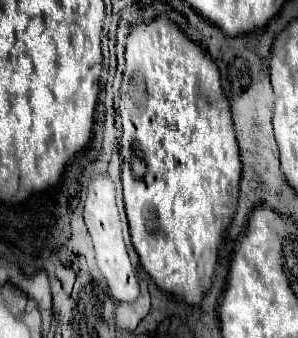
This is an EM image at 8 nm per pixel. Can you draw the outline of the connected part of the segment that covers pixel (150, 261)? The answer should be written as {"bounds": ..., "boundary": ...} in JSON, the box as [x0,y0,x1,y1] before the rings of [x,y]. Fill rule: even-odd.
{"bounds":[120,19,242,305],"boundary":[[[150,19],[150,21],[140,21],[140,23],[132,23],[130,31],[128,31],[128,41],[126,41],[126,71],[124,71],[124,79],[122,79],[122,87],[120,87],[120,123],[122,123],[122,139],[124,139],[124,159],[130,165],[130,155],[138,155],[144,163],[146,163],[146,173],[142,177],[134,177],[132,165],[130,167],[122,167],[122,185],[124,185],[124,203],[126,203],[126,215],[128,215],[128,223],[130,223],[130,235],[132,235],[132,243],[134,249],[140,255],[140,263],[146,269],[146,273],[152,277],[152,281],[172,293],[178,299],[188,301],[190,305],[198,305],[204,291],[210,287],[212,281],[212,271],[218,259],[218,247],[220,247],[220,239],[224,235],[224,229],[228,227],[228,223],[232,221],[234,209],[236,209],[236,199],[238,199],[238,185],[240,185],[240,175],[242,175],[242,163],[240,163],[240,153],[238,153],[238,141],[236,141],[236,131],[234,131],[234,123],[232,123],[232,113],[230,113],[230,103],[224,97],[224,91],[220,87],[220,71],[218,65],[214,63],[214,59],[204,53],[204,49],[200,45],[196,45],[194,41],[190,41],[180,27],[172,21],[172,19]]]}

